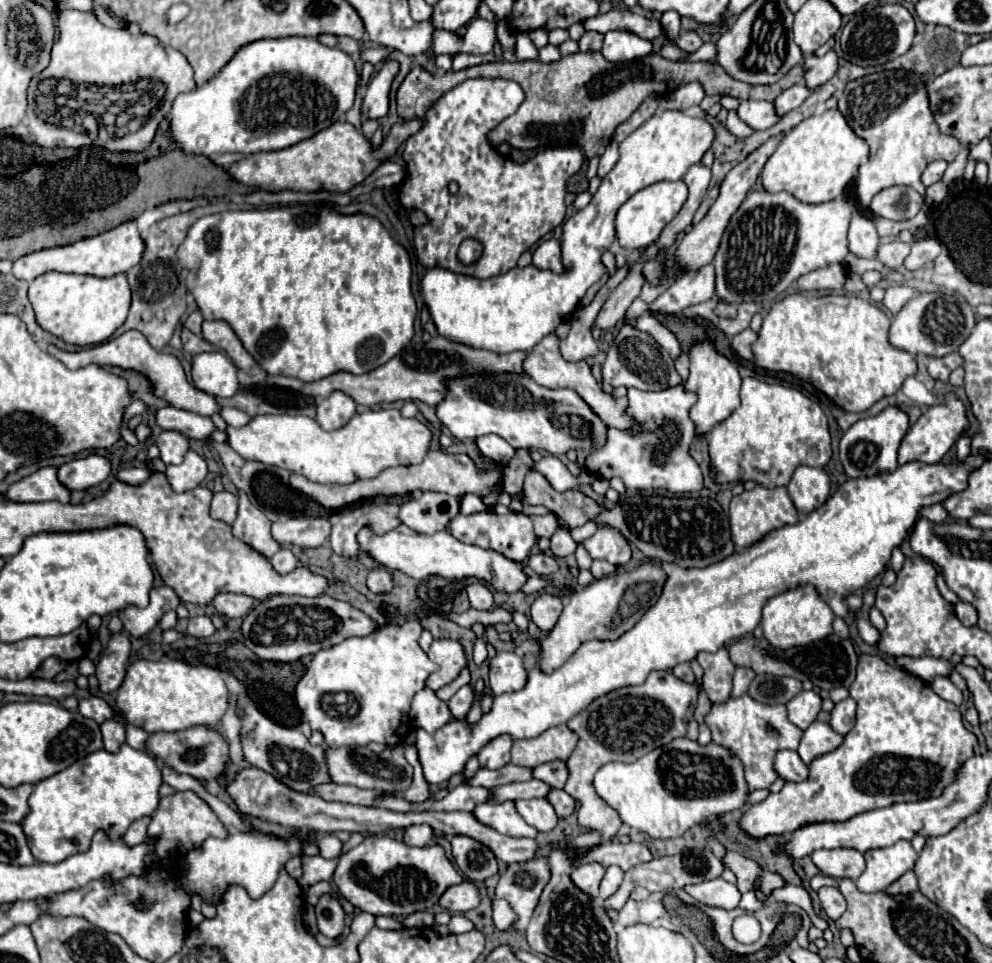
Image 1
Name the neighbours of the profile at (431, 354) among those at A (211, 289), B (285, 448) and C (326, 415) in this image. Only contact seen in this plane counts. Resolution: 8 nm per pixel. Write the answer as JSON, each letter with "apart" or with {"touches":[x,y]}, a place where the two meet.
{"A":{"touches":[360,373]},"B":{"touches":[371,407]},"C":{"touches":[343,393]}}

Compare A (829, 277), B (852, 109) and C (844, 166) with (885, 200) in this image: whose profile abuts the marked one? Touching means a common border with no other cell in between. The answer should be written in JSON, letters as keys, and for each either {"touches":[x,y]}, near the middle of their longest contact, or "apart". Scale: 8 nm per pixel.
{"A":"apart","B":{"touches":[896,185]},"C":"apart"}

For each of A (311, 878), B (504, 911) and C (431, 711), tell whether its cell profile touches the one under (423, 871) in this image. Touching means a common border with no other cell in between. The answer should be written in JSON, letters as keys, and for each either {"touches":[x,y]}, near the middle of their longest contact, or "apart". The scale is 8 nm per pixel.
{"A":{"touches":[334,869]},"B":"apart","C":"apart"}

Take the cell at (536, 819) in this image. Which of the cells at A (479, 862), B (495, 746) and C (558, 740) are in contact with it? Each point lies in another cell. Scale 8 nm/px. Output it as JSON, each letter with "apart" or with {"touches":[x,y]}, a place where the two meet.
{"A":"apart","B":"apart","C":"apart"}

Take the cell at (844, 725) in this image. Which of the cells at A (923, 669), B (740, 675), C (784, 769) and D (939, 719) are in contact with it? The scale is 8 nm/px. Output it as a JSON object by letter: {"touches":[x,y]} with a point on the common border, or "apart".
{"A":"apart","B":"apart","C":"apart","D":{"touches":[855,714]}}

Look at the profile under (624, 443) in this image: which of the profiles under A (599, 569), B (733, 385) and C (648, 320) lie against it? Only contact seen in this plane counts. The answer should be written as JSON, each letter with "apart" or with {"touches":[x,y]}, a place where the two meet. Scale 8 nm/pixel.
{"A":"apart","B":{"touches":[691,406]},"C":"apart"}

